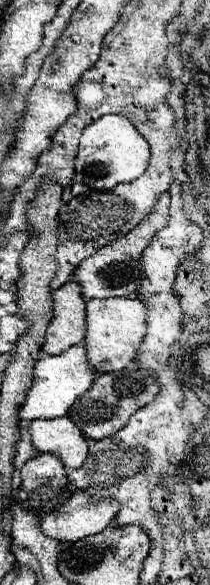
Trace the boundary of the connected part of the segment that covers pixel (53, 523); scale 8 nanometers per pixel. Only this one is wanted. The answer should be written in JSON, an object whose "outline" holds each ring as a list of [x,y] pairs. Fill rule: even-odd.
{"outline":[[[77,490],[73,498],[63,504],[57,512],[43,518],[43,532],[61,542],[77,542],[89,534],[97,534],[105,530],[115,514],[119,512],[119,502],[107,498],[103,502],[95,502],[87,496],[87,492]]]}

